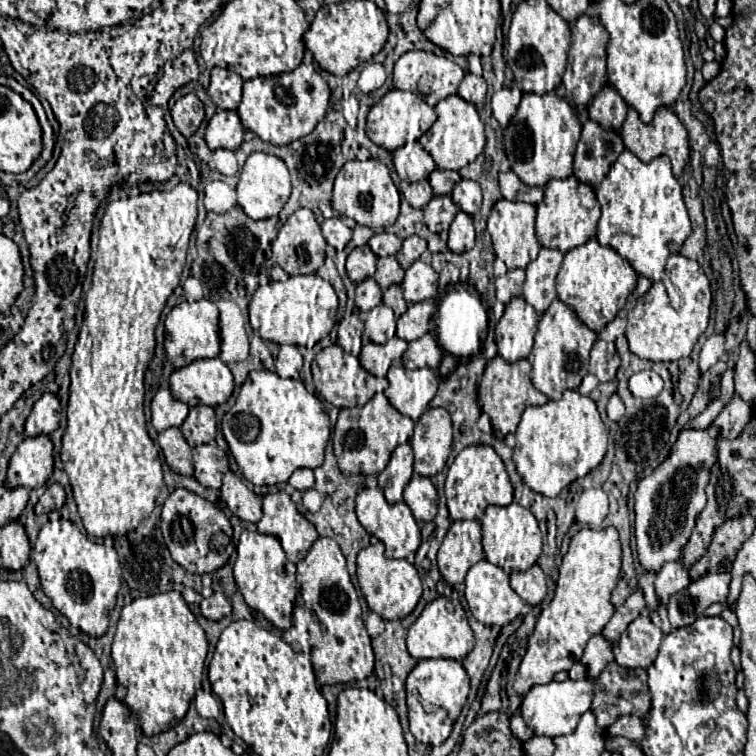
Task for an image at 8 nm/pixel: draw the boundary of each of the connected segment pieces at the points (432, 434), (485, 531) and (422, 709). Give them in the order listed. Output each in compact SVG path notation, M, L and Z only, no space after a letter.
M428 408L414 428L414 470L420 476L436 476L452 450L452 420L444 408Z
M512 502L508 506L488 506L484 516L480 518L482 526L482 548L484 548L484 558L490 564L496 564L498 568L504 568L504 572L526 572L536 564L540 552L542 552L542 534L538 528L538 522L534 514L520 504Z
M444 658L420 660L406 680L408 718L410 718L410 732L414 734L414 738L426 746L442 744L450 736L452 726L466 704L468 690L470 690L468 674L458 662Z

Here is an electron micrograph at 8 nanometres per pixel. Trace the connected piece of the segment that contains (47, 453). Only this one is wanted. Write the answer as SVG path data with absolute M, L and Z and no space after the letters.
M28 436L24 438L8 466L8 478L6 484L10 488L26 486L26 488L38 488L46 484L46 480L52 476L52 442L48 436Z

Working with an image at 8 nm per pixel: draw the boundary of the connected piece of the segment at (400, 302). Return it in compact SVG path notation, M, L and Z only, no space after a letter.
M392 284L386 292L384 292L384 300L382 300L386 306L390 306L394 310L396 316L402 316L408 308L404 296L402 296L402 288L398 284Z

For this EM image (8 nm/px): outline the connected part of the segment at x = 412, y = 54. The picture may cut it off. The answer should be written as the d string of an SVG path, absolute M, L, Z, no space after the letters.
M410 50L410 52L402 54L398 58L398 62L394 64L394 88L420 94L430 106L436 106L442 98L456 94L462 78L464 78L464 70L456 62L448 60L446 56L436 56L432 52Z

